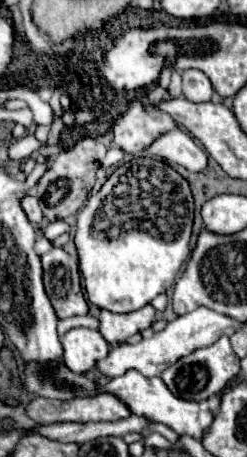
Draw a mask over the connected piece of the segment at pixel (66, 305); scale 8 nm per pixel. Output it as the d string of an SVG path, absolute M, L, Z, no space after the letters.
M53 248L41 256L45 292L57 312L57 318L87 314L87 302L79 284L77 260L63 248Z

